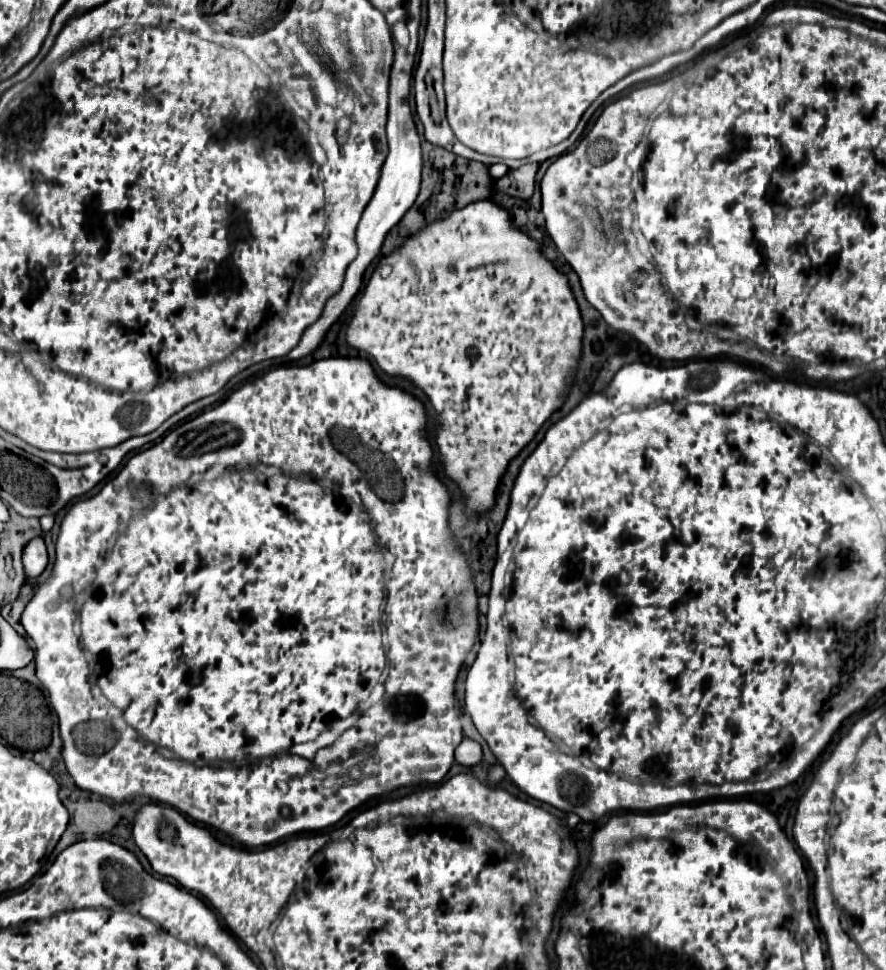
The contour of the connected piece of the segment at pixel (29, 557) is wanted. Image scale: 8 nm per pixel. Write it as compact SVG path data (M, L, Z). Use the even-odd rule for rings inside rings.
M33 537L23 549L23 567L27 577L39 577L47 567L47 549L41 537Z

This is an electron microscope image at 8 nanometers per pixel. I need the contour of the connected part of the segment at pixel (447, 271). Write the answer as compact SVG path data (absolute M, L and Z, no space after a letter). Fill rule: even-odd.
M489 199L485 201L475 201L459 211L453 211L447 219L431 223L423 233L411 237L403 247L393 251L389 257L383 257L379 261L379 267L371 275L359 303L355 309L355 315L347 327L347 343L355 349L367 351L377 365L389 373L389 375L399 375L421 387L427 397L433 403L433 409L439 417L439 427L437 427L437 447L441 453L441 461L445 467L447 477L451 477L463 491L467 499L467 515L471 519L477 517L477 513L491 509L495 503L495 489L499 483L499 477L505 473L507 463L535 437L539 427L551 417L555 409L563 405L563 397L569 391L569 383L573 377L573 369L577 367L579 353L581 353L581 337L583 337L583 321L581 313L577 307L577 301L569 289L567 277L561 275L545 257L539 253L539 245L529 239L525 233L515 229L509 221L509 215L505 209L497 207ZM381 265L391 265L391 273L387 277L381 277ZM437 333L451 333L447 339L437 339Z

